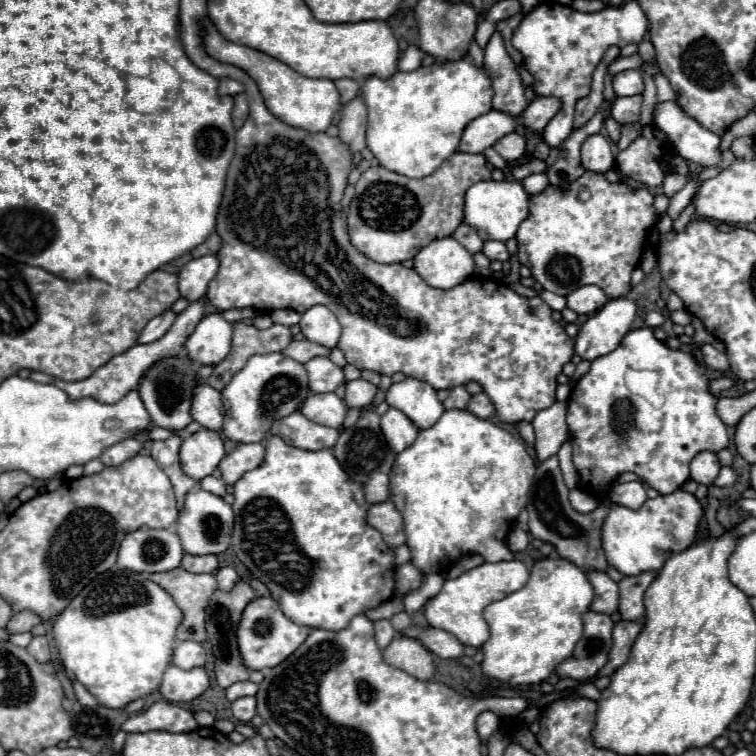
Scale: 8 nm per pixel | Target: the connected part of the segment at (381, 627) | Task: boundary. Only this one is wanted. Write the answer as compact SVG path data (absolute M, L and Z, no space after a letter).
M377 620L375 622L375 640L377 640L377 646L383 650L393 638L395 638L395 630L393 630L393 626L391 626L391 622L389 620Z

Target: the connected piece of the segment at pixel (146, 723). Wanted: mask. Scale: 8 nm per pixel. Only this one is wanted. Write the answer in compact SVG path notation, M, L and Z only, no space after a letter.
M167 700L153 702L145 712L129 716L129 728L121 728L127 734L133 732L149 732L149 730L167 730L167 732L191 732L197 730L193 714L177 704Z

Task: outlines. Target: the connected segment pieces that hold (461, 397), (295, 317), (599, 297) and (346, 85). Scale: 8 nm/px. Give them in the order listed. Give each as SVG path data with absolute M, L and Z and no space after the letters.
M457 386L457 388L451 390L451 394L443 402L443 406L445 406L445 410L463 410L467 406L469 398L471 398L471 394L463 386Z
M273 310L269 316L275 324L283 324L283 326L293 326L299 324L301 320L301 314L295 310Z
M581 286L567 296L567 306L577 314L593 314L605 306L607 296L599 286Z
M349 78L337 80L335 86L337 86L339 94L341 94L341 104L343 106L345 106L345 102L351 102L357 96L357 92L359 92L359 82L357 80L349 80Z

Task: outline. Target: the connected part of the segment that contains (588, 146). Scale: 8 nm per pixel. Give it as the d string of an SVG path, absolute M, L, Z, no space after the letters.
M601 134L589 136L583 142L583 146L581 146L581 164L583 164L585 170L601 172L601 174L605 174L607 170L611 170L615 166L611 146Z

